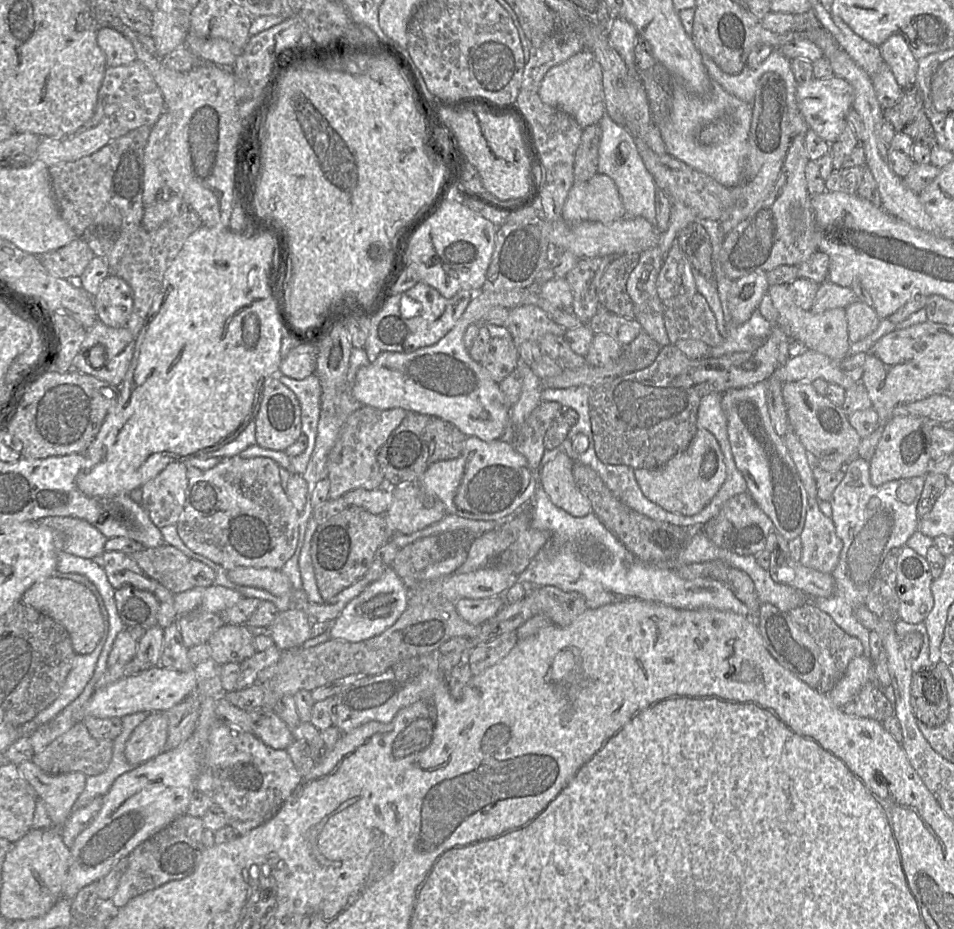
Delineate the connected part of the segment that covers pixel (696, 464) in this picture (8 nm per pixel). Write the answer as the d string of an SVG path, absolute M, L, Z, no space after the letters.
M706 429L697 432L686 450L656 469L635 469L636 481L646 498L664 510L692 516L710 503L725 481L726 468L716 438Z

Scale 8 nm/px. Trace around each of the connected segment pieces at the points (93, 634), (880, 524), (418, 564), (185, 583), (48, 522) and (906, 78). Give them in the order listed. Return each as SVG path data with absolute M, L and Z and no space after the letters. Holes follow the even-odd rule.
M49 577L33 584L20 601L61 624L68 632L73 650L78 655L93 652L102 637L104 626L97 600L81 583L67 578Z
M855 458L840 470L846 474L829 501L836 534L843 542L838 564L831 573L834 592L830 597L813 598L813 603L830 615L847 634L858 638L863 645L863 655L870 658L870 631L856 619L854 611L866 603L879 567L889 551L906 546L907 540L918 529L920 518L917 515L917 505L925 476L892 480L875 487L870 482L870 461ZM904 483L910 483L916 488L915 499L910 504L903 503L897 497L897 490Z
M455 530L418 539L398 550L391 567L412 593L419 586L421 571L458 551L468 551L477 536L466 530Z
M164 543L127 555L146 576L160 583L174 595L194 588L184 573L184 566L190 558L173 546Z
M51 516L36 521L62 534L62 550L85 559L93 559L104 553L108 540L96 527L74 517Z
M893 34L879 47L884 62L892 70L900 87L906 89L915 85L919 61L906 39L901 34Z

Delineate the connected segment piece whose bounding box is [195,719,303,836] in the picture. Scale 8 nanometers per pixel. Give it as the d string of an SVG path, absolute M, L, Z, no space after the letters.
M217 719L201 754L195 790L210 797L224 811L227 825L242 836L273 818L302 779L286 749L273 749L253 733L231 729Z

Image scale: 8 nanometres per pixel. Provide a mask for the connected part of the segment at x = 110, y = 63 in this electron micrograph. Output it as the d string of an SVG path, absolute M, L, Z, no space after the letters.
M110 26L100 27L97 42L105 54L107 67L126 66L138 60L131 41Z

